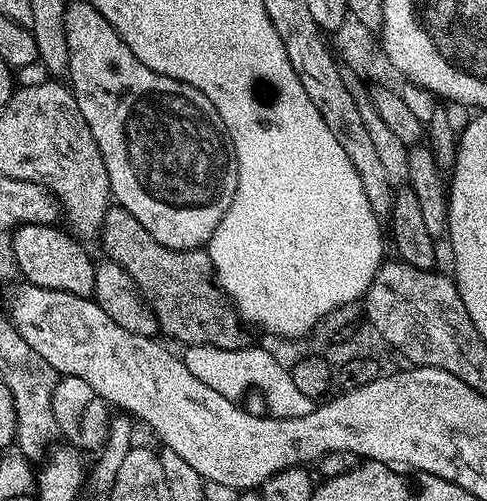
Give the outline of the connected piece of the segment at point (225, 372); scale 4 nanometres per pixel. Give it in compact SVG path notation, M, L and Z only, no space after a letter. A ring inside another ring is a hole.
M190 344L184 349L183 359L187 370L191 370L191 374L195 374L199 382L211 386L211 390L219 390L219 394L231 401L242 399L241 380L246 380L246 385L254 389L260 389L266 399L266 410L270 416L302 416L311 414L315 407L314 400L297 389L289 368L281 365L265 348L250 346L239 350L223 350L206 344Z

